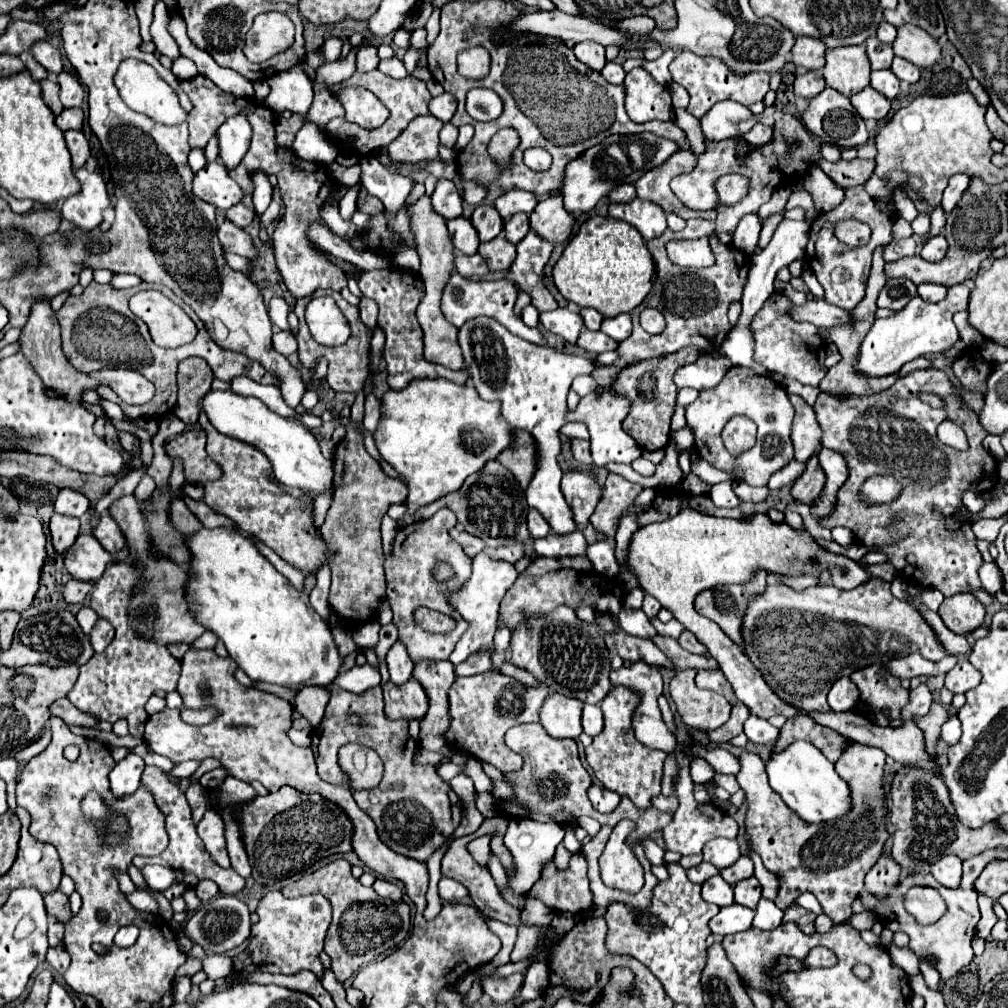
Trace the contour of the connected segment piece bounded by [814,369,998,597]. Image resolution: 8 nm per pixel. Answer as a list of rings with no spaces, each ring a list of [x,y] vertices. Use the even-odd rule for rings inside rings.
[[[938,369],[912,371],[906,377],[900,377],[892,387],[868,397],[820,393],[814,403],[814,413],[822,427],[820,447],[842,453],[850,469],[848,481],[838,491],[836,509],[820,523],[828,529],[838,525],[848,527],[856,541],[880,545],[904,581],[920,583],[922,587],[938,587],[946,597],[982,589],[978,579],[982,557],[976,549],[976,537],[970,523],[960,521],[954,513],[964,507],[960,495],[966,489],[972,487],[976,493],[982,493],[996,485],[998,463],[982,447],[984,429],[974,421],[978,419],[976,413],[962,403],[948,375]],[[918,389],[932,391],[940,397],[944,395],[946,409],[932,409],[916,399],[914,393]],[[890,395],[898,395],[898,401],[890,403]],[[944,419],[950,419],[964,429],[968,437],[966,451],[958,451],[938,441],[936,427]],[[876,473],[892,473],[904,483],[904,495],[900,495],[896,503],[864,507],[864,503],[856,499],[856,487],[860,487],[868,475]]]

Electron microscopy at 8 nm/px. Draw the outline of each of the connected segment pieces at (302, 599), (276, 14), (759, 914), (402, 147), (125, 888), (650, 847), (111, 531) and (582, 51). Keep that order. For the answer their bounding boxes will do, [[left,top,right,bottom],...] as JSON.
[[188,527,344,691],[244,11,294,63],[752,899,782,931],[388,115,444,163],[113,869,137,894],[640,839,664,865],[92,513,126,555],[574,41,606,71]]

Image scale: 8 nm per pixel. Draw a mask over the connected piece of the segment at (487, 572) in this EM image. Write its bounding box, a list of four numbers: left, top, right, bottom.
[448,553,518,665]

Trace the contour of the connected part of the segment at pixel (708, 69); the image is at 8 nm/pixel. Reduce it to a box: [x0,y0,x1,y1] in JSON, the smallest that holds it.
[670,51,770,119]

